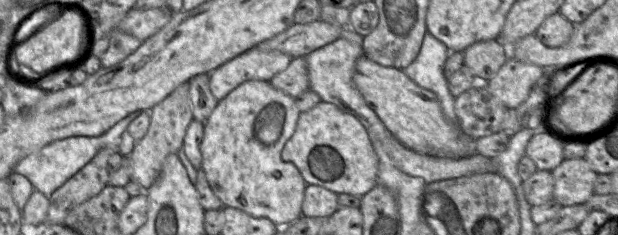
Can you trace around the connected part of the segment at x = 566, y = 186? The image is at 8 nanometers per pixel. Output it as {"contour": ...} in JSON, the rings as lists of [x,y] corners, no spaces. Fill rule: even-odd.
{"contour":[[[585,158],[563,159],[551,172],[553,199],[562,207],[585,204],[594,194],[597,173]]]}

